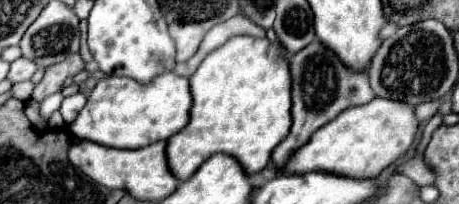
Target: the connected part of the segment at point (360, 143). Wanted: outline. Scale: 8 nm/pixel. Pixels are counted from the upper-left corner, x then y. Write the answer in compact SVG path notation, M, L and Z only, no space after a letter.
M376 96L364 106L348 108L336 120L328 122L328 126L316 130L310 142L292 156L292 162L286 166L286 174L324 170L350 178L374 178L408 152L418 126L420 120L414 114L414 106Z

